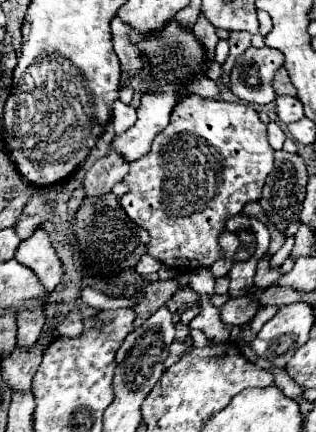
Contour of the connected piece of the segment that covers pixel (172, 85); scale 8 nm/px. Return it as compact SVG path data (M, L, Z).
M171 21L167 27L165 27L165 33L161 33L161 37L141 37L139 41L139 47L145 51L149 63L151 63L151 69L155 75L151 75L151 81L147 81L147 85L151 85L151 93L143 95L141 99L141 105L137 109L137 121L133 127L129 127L125 133L117 135L113 139L113 151L117 155L121 155L127 163L131 161L137 161L141 159L143 155L149 153L151 149L151 141L155 139L157 133L161 133L167 123L169 123L169 117L171 117L171 111L173 107L177 105L177 101L181 97L185 97L187 89L185 89L185 83L191 79L193 73L199 73L199 75L205 75L205 49L203 45L195 39L193 33L185 31L183 27L179 27L177 21Z

